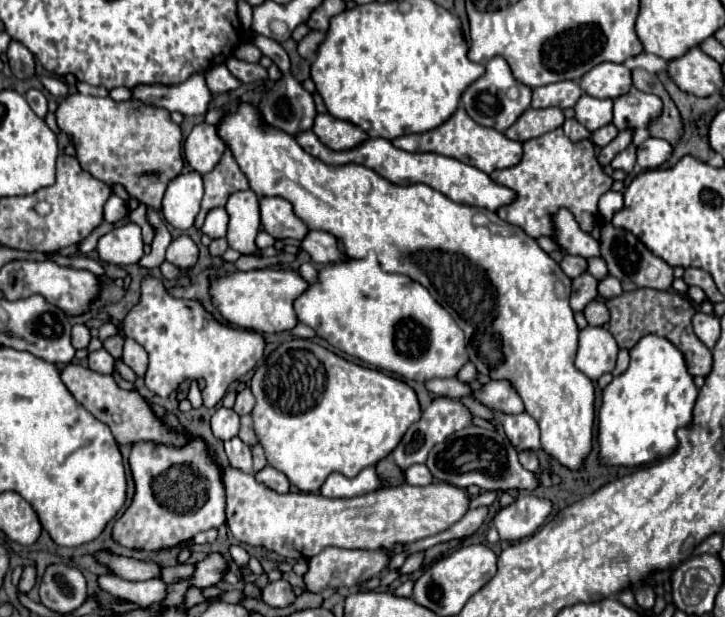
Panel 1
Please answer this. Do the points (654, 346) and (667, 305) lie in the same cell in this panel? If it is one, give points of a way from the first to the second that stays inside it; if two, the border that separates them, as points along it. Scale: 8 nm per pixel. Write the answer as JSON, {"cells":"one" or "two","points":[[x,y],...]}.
{"cells":"two","points":[[630,350],[645,335],[653,334],[664,337],[681,351],[688,372],[694,378]]}

